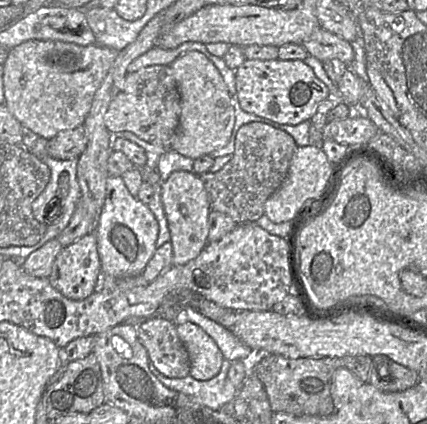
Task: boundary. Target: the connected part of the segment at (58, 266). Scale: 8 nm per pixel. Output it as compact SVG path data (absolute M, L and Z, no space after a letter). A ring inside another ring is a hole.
M95 232L64 246L50 276L52 286L72 300L82 300L97 290L102 274Z

